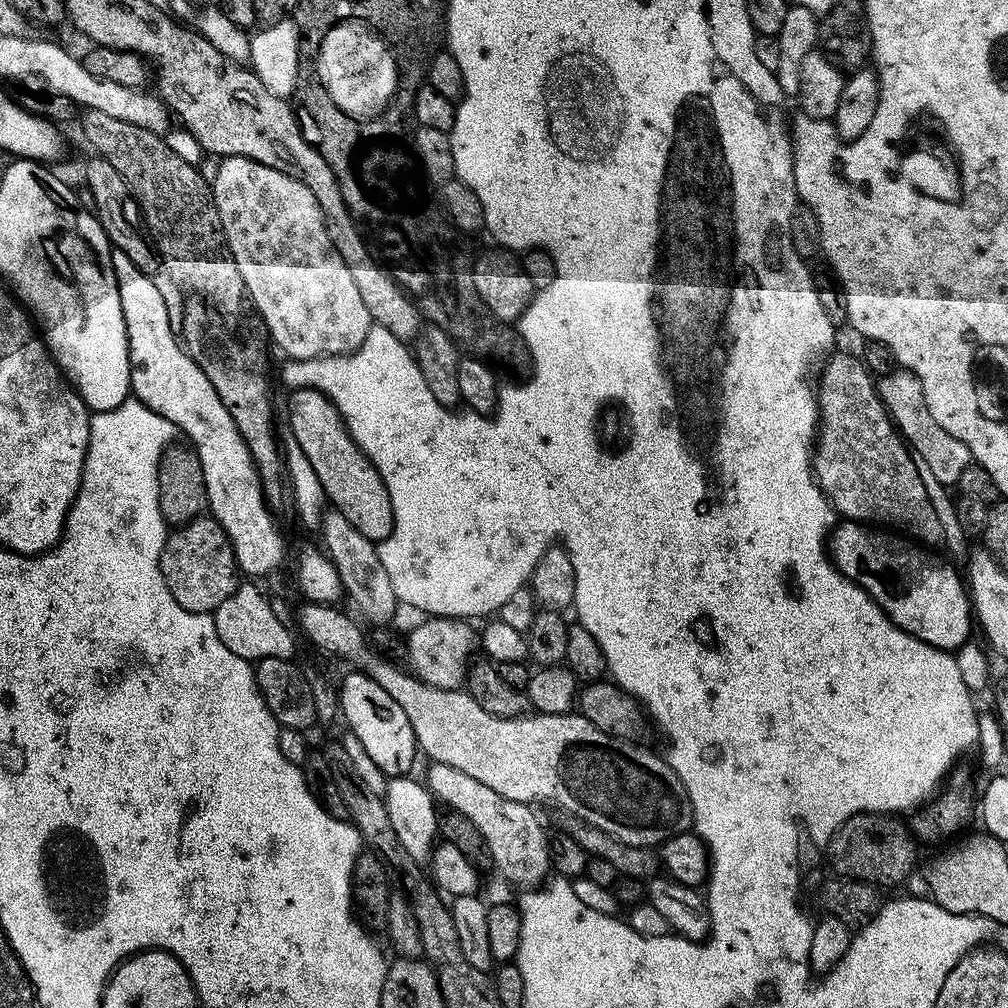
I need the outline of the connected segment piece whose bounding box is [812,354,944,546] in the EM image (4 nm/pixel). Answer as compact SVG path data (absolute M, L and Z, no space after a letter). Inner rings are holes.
M829 355L823 365L816 393L818 409L818 435L814 441L812 475L816 484L823 490L824 497L832 503L832 508L845 521L863 522L869 526L883 526L895 530L924 546L943 545L941 523L934 514L926 487L919 478L918 470L912 461L913 453L896 424L890 418L886 406L880 401L877 381L859 355Z

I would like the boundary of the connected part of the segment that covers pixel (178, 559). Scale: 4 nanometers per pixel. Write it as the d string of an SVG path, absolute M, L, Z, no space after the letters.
M211 518L194 519L186 525L177 527L172 533L164 541L164 553L160 559L160 569L170 594L174 594L182 610L215 613L216 608L222 606L222 602L226 602L226 598L230 598L230 594L234 594L238 587L236 555L228 540L228 535L224 533L217 520Z

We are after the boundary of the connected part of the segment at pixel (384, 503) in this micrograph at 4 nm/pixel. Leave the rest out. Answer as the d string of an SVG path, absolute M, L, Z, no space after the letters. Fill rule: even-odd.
M300 388L291 393L292 395L292 424L290 431L298 440L298 445L302 448L302 453L306 454L310 466L317 476L320 484L319 491L323 493L326 500L329 500L331 507L358 530L366 538L374 542L386 539L392 533L394 526L394 510L390 506L390 494L378 474L378 470L368 461L368 455L352 441L352 435L348 433L348 427L344 425L344 419L340 417L340 411L333 406L332 401L327 396L323 396L317 388Z

